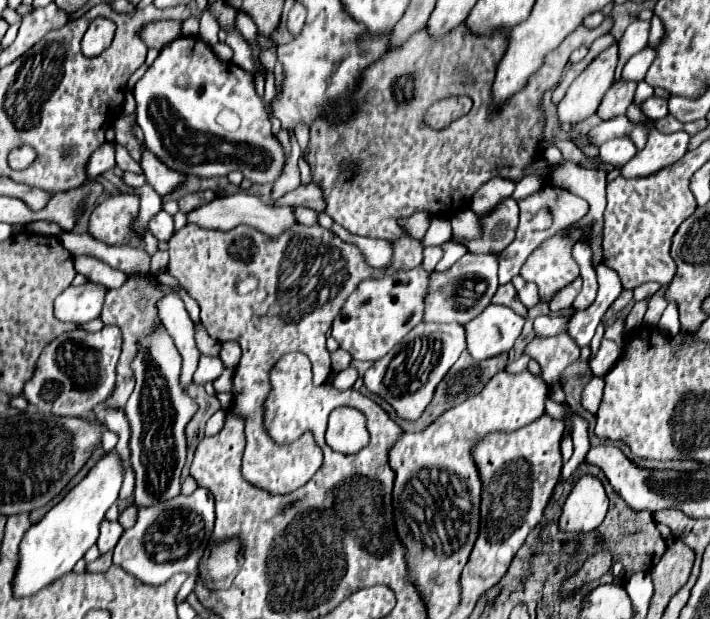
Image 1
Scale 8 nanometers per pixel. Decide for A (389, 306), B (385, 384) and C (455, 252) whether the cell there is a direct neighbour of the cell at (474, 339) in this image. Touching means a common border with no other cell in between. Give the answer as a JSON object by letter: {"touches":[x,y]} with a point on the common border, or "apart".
{"A":"apart","B":{"touches":[464,337]},"C":"apart"}

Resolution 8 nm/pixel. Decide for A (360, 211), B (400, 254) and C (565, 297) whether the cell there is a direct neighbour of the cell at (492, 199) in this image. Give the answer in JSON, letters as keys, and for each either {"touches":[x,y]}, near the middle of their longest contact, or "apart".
{"A":{"touches":[489,180]},"B":"apart","C":"apart"}

